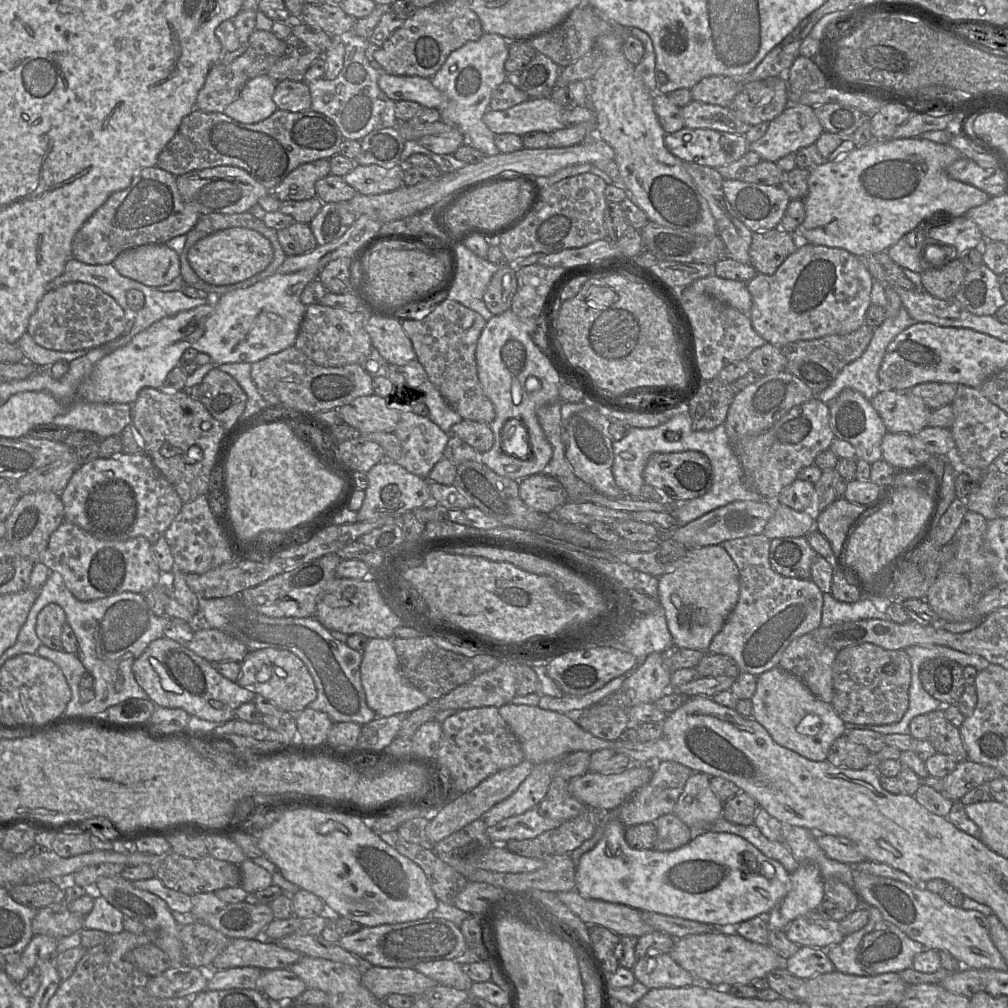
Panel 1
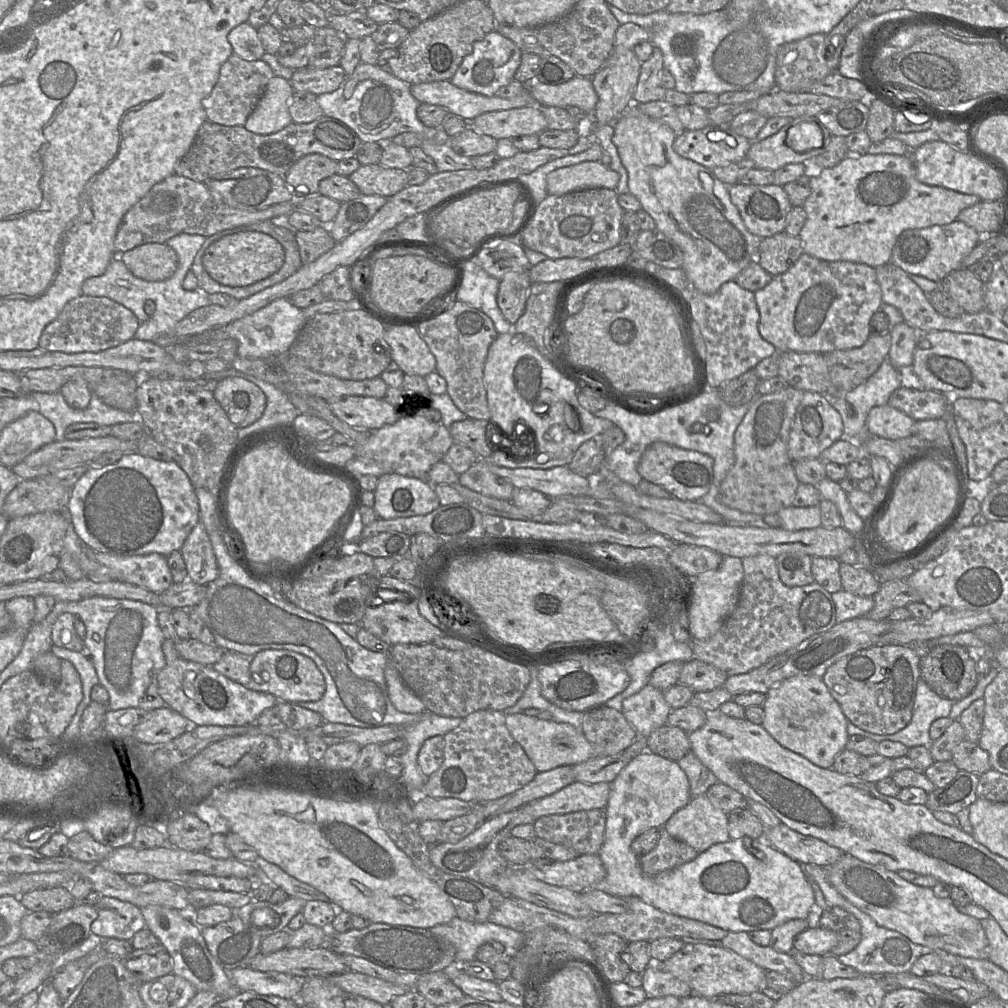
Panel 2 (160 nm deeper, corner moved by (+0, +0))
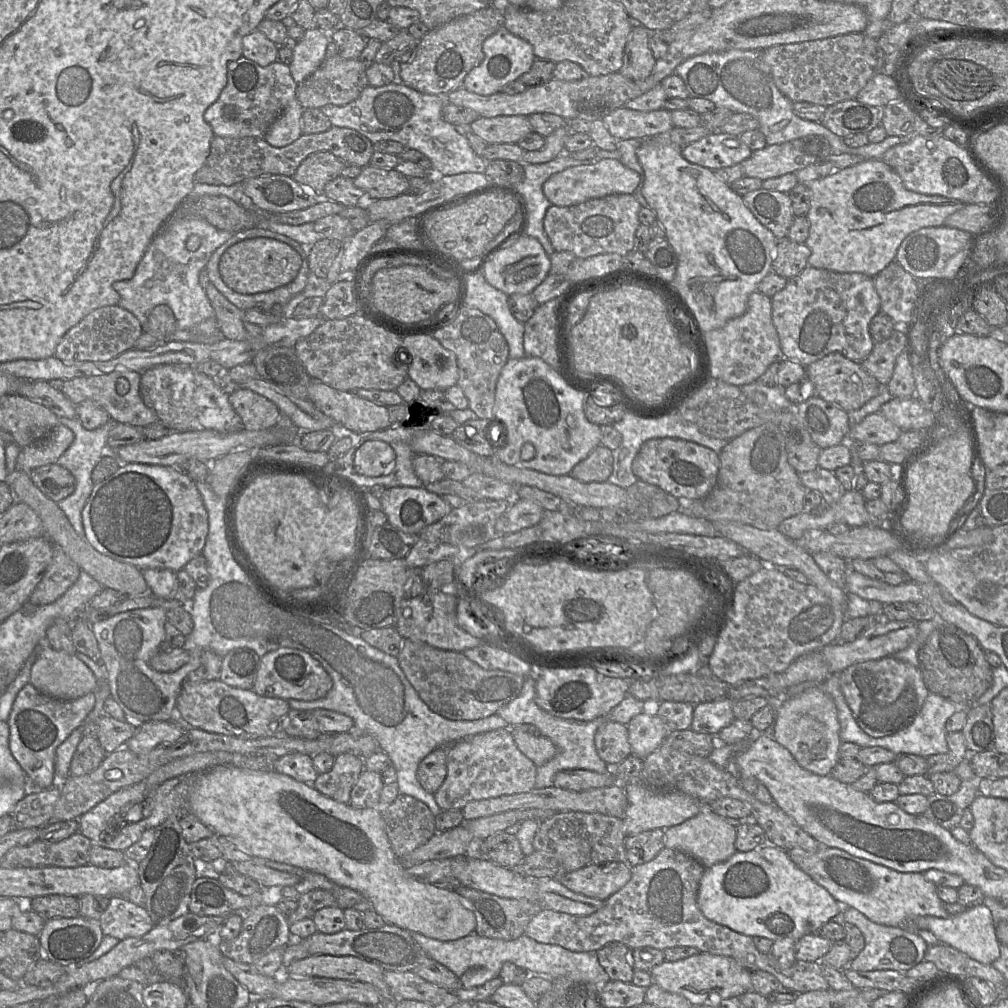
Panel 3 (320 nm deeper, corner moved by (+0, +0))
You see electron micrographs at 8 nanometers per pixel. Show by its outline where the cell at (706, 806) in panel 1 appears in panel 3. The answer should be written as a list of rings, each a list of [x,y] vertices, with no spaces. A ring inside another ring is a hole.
[[[708,808],[685,822],[664,829],[665,847],[685,852],[705,868],[728,860],[737,850],[735,846],[737,831],[736,823],[726,819]]]

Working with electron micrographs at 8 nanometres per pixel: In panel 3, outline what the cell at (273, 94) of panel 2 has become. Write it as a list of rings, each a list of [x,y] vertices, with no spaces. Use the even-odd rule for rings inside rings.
[[[293,100],[269,127],[265,141],[274,147],[284,147],[297,140],[302,134],[300,119],[303,110],[299,101]]]

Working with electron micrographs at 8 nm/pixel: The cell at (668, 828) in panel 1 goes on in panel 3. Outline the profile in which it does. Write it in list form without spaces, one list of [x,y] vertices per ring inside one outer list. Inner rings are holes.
[[[664,847],[653,860],[632,867],[630,881],[604,901],[603,906],[595,913],[580,916],[542,909],[528,923],[524,934],[540,943],[559,945],[574,952],[598,951],[614,941],[621,942],[631,949],[650,946],[663,951],[677,946],[695,947],[700,952],[731,957],[749,971],[769,972],[784,987],[800,993],[830,988],[822,975],[819,962],[797,960],[792,966],[782,968],[771,953],[765,954],[756,948],[753,937],[707,919],[697,905],[698,889],[705,870],[706,868],[691,855]]]

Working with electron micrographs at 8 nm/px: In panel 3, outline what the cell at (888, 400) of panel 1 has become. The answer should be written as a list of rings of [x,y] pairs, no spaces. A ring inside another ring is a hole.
[[[880,412],[867,415],[860,423],[850,427],[848,438],[857,443],[871,443],[882,446],[896,442],[902,430]]]

